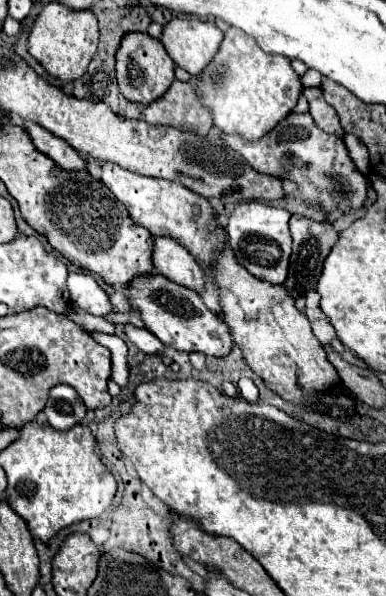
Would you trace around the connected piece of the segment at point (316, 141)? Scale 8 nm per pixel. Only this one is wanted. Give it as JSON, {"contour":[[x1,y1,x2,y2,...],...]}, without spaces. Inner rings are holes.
{"contour":[[309,112,287,114,273,130,269,130,263,138,255,142,245,142,243,138,239,138,239,134,223,134,223,132,221,140,229,144,235,152,239,152,253,170,295,182,301,200,311,210,321,210,327,218,325,222,329,224,333,224,343,214,365,206,369,186,367,178,353,164,343,140,319,130,311,120]]}

